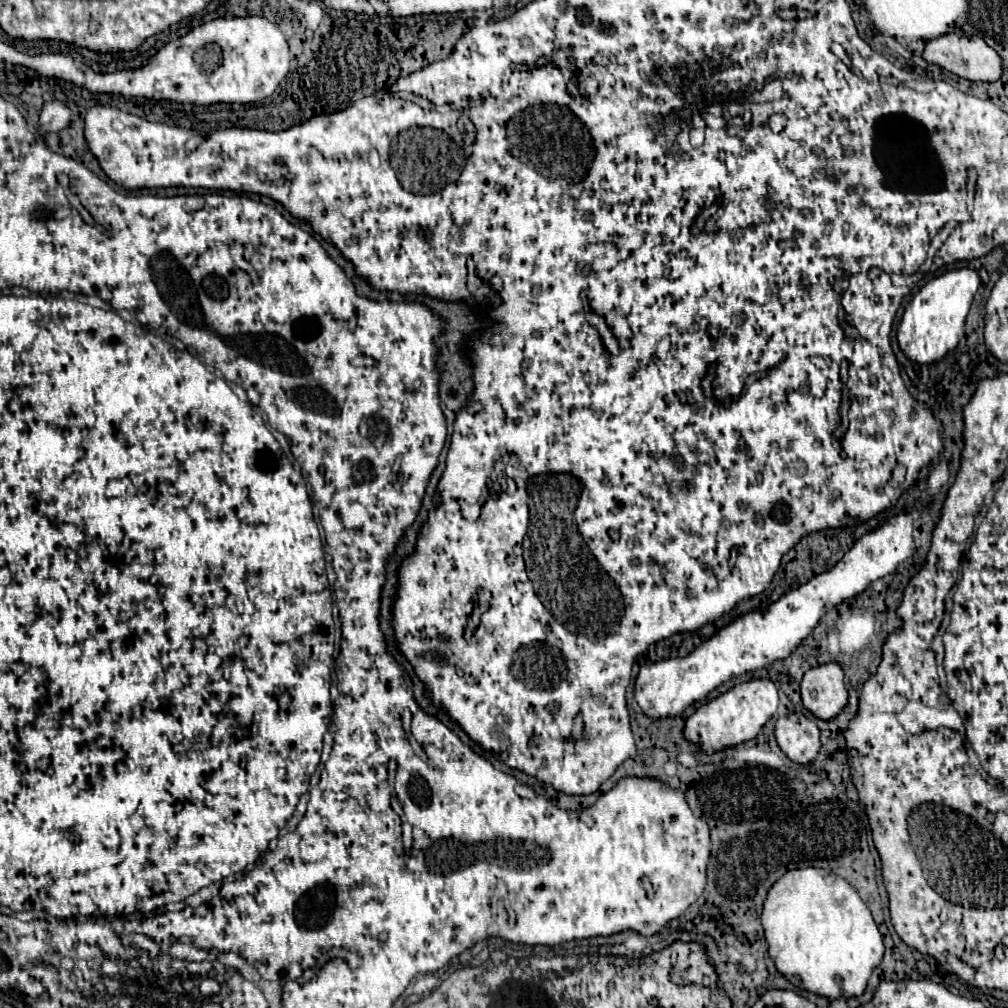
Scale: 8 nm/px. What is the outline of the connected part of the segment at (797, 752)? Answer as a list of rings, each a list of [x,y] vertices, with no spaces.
[[[788,713],[778,717],[774,725],[774,737],[780,749],[800,765],[814,761],[820,749],[820,731],[816,721],[804,717],[802,713]]]

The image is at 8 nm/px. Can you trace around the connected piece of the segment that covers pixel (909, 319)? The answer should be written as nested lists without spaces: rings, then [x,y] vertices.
[[[966,267],[946,271],[944,275],[928,281],[906,305],[902,321],[898,325],[896,337],[902,353],[910,361],[932,363],[944,357],[948,351],[952,351],[964,333],[964,319],[968,315],[978,285],[980,285],[978,273]]]

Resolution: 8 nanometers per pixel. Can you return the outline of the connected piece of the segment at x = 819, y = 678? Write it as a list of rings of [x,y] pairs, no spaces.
[[[824,663],[808,669],[800,683],[800,693],[804,707],[818,719],[828,721],[836,717],[848,701],[844,673],[840,665]]]

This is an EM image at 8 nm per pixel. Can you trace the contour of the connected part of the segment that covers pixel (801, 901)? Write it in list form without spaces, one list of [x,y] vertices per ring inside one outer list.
[[[806,867],[780,877],[780,881],[768,891],[760,919],[768,941],[768,953],[774,959],[776,969],[792,985],[828,999],[862,995],[872,971],[880,965],[884,955],[882,935],[858,891],[844,877],[826,869]]]

